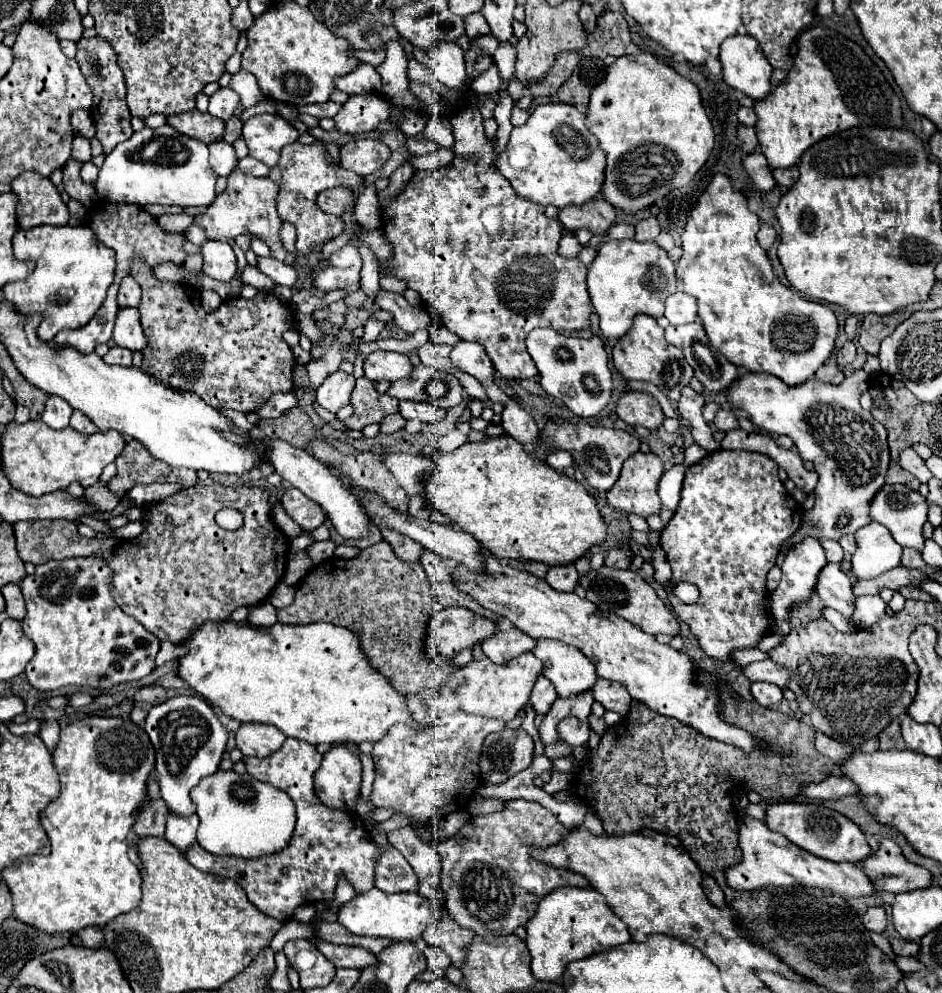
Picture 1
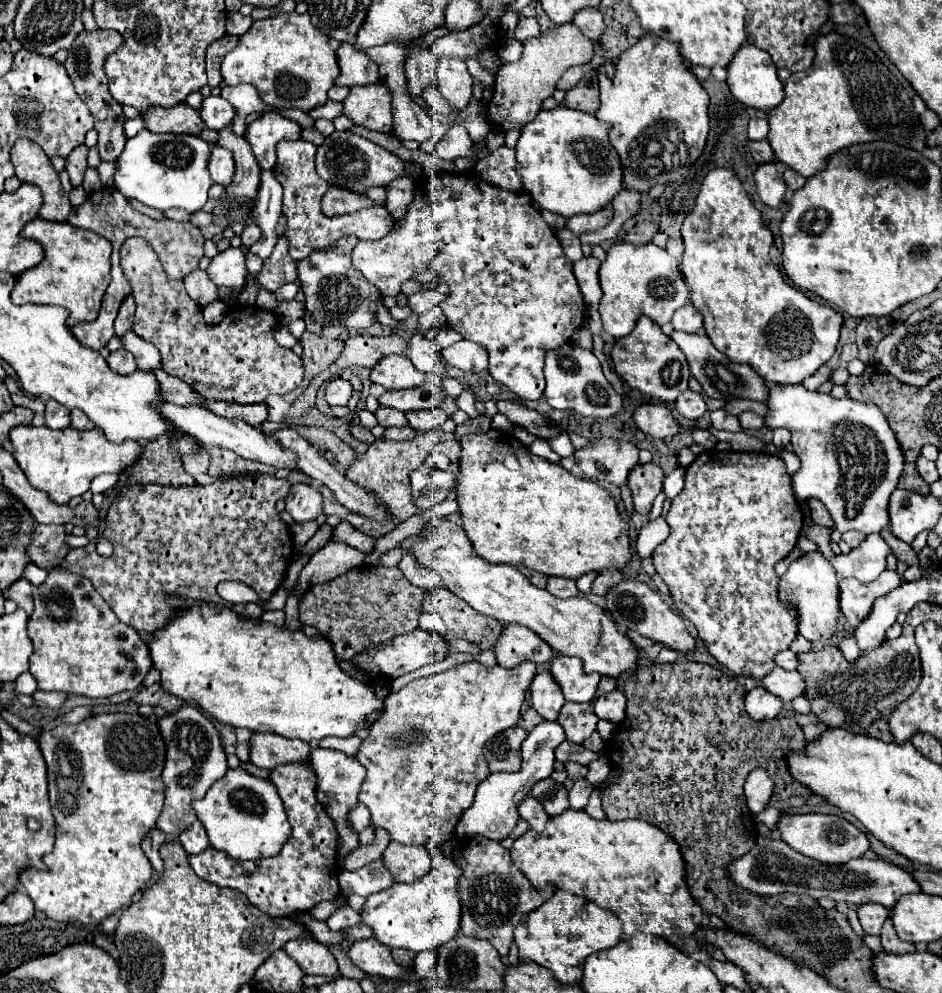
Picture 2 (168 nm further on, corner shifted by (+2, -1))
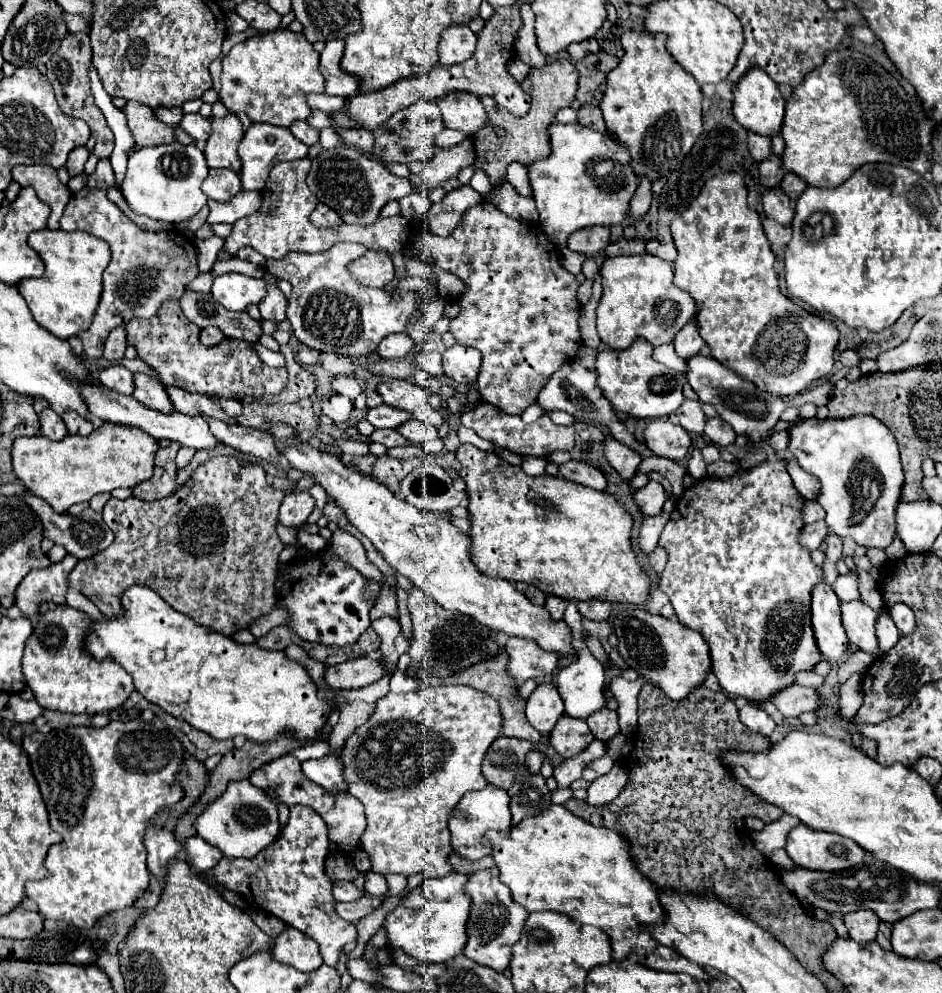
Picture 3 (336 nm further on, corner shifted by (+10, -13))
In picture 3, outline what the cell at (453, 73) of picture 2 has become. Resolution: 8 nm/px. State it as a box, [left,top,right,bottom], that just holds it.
[438,92,488,136]

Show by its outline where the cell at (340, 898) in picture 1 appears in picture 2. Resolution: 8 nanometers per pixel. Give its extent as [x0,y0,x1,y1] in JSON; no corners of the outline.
[310,748,366,870]

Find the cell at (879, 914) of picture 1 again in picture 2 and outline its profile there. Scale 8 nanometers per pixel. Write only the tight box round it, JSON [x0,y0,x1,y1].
[858,904,888,936]

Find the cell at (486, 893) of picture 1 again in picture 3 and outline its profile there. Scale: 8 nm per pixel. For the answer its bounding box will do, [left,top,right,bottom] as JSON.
[464,868,528,972]

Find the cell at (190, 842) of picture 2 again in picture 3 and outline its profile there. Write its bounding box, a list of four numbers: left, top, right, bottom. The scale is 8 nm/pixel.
[186,836,224,872]

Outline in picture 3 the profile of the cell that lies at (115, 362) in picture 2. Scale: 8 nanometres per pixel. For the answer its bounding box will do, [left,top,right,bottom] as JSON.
[98,366,134,394]

